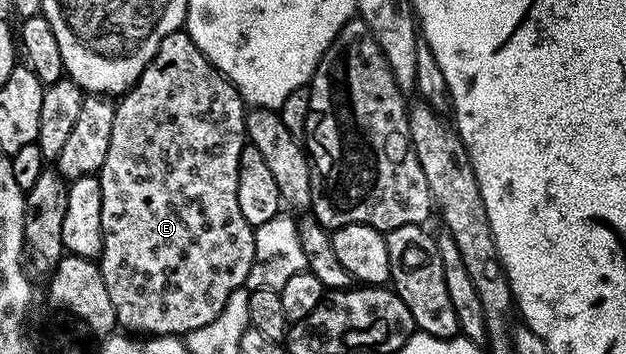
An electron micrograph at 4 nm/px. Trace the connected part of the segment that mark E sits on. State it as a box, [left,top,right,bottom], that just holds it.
[97,29,255,337]

